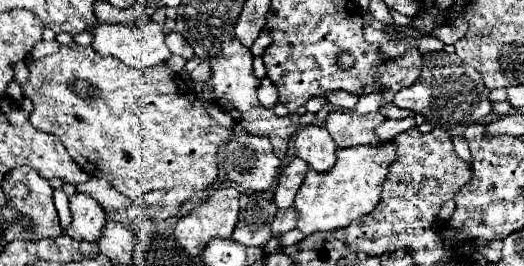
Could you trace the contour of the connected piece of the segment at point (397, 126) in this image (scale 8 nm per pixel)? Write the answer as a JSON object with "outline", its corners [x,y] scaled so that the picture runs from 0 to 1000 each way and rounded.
{"outline":[[[782,436],[782,444],[771,444],[771,451],[737,451],[733,466],[725,466],[725,474],[718,481],[718,504],[721,504],[721,519],[729,519],[729,526],[748,526],[756,504],[775,496],[775,489],[782,489],[782,481],[790,481],[790,474],[794,474],[794,459],[790,459],[786,436]]]}

